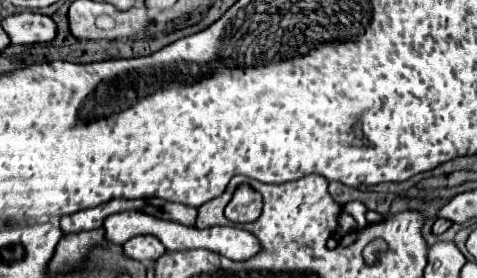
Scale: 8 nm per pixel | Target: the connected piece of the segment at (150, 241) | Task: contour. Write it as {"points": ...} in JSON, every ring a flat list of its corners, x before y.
{"points":[[136,236,123,245,123,253,136,260,156,260,164,254,164,246,154,236]]}

